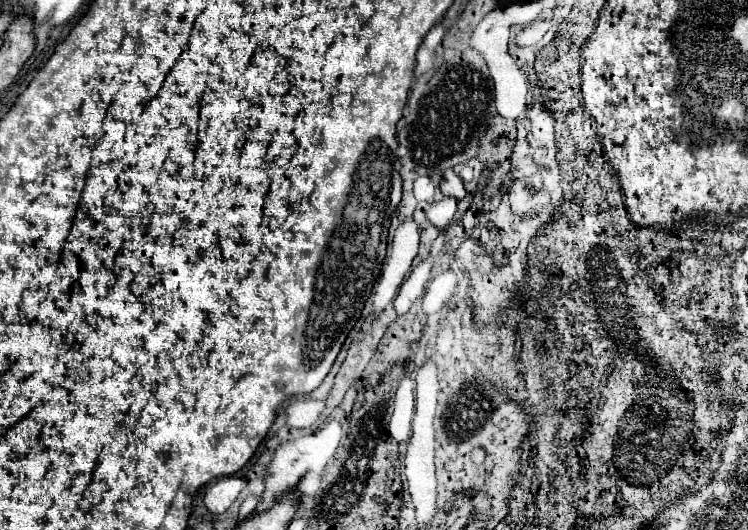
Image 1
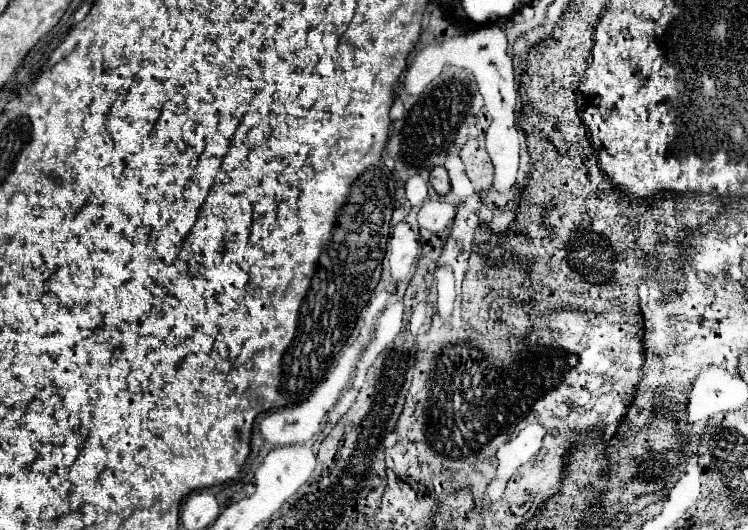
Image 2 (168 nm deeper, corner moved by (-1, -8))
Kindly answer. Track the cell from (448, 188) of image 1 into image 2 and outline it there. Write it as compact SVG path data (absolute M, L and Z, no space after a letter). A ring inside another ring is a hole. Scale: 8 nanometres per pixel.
M435 166L435 168L429 172L429 180L431 180L431 186L433 186L439 194L447 194L449 188L451 188L447 170L445 170L443 166Z

